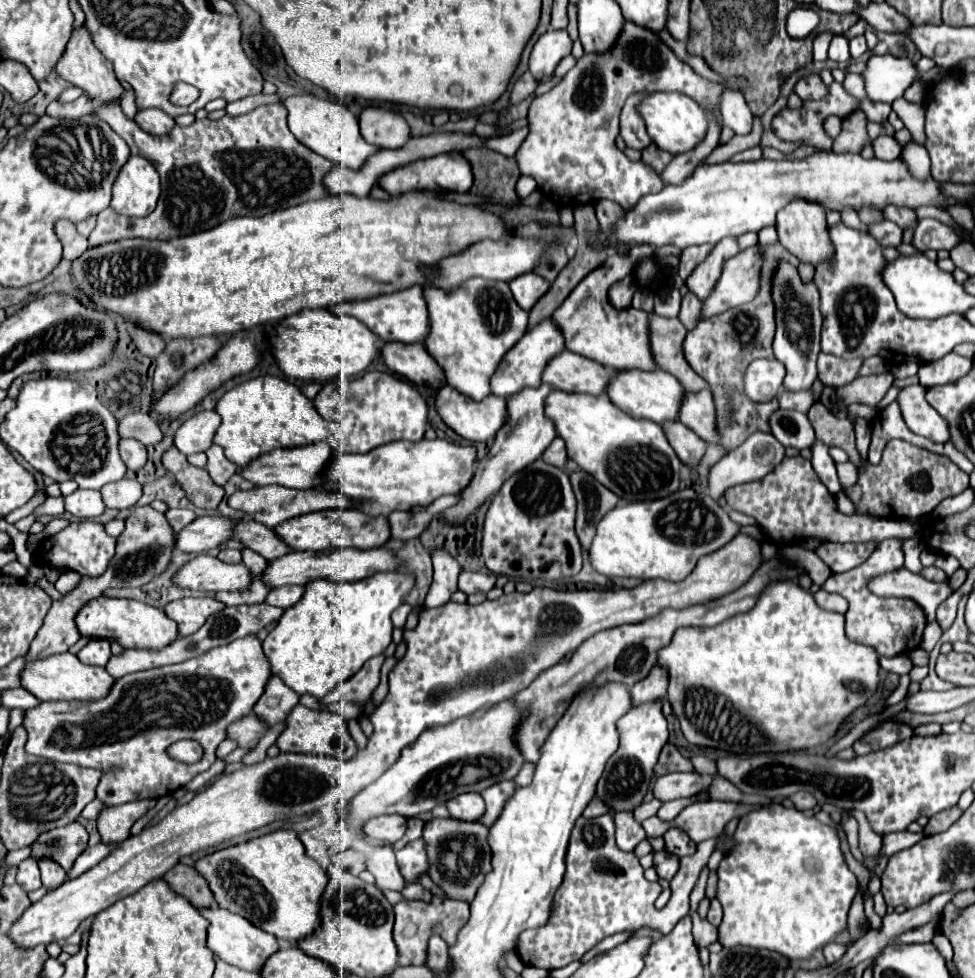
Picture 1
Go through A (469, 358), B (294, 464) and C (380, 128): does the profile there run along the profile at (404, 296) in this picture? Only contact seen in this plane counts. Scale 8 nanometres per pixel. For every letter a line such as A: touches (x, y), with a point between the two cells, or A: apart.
A: touches (427, 313)
B: apart
C: apart

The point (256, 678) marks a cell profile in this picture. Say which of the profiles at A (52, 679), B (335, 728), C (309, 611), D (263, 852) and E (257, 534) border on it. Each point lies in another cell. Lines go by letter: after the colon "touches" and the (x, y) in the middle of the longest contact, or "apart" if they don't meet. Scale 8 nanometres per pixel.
A: touches (81, 700)
B: apart
C: touches (266, 658)
D: apart
E: apart

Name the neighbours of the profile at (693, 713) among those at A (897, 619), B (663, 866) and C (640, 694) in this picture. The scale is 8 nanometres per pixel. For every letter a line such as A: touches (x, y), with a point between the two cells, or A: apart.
A: touches (854, 640)
B: apart
C: touches (668, 677)

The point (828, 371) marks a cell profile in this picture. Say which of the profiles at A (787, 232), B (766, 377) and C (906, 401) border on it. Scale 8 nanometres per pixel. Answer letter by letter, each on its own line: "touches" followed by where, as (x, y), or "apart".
A: apart
B: apart
C: apart

